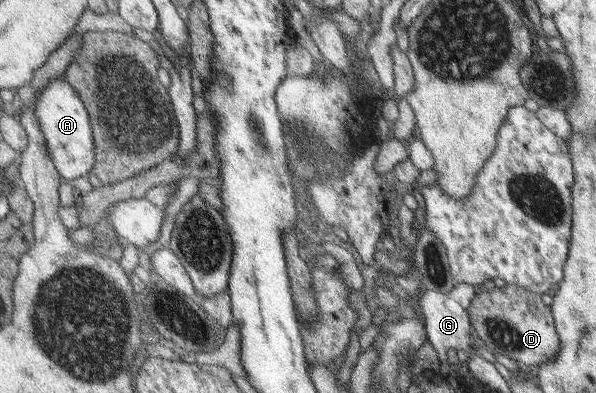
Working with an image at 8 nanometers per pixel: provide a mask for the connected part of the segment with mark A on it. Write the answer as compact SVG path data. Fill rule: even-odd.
M64 76L49 80L37 101L36 115L43 129L50 157L64 181L88 176L96 166L96 142L87 105Z

